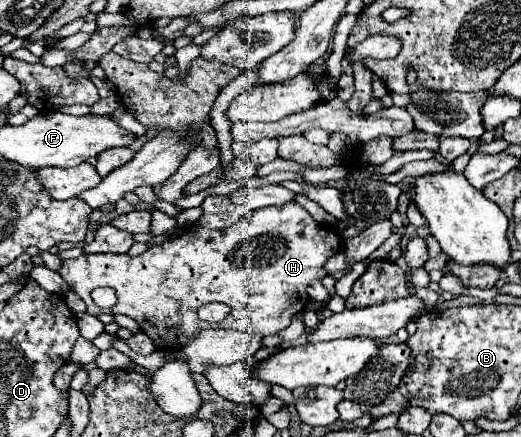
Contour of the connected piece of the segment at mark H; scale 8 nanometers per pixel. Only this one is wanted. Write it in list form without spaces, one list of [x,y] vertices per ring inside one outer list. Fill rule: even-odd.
[[[287,202],[283,206],[267,206],[251,212],[249,216],[239,218],[233,226],[221,230],[209,230],[201,224],[187,226],[175,238],[165,240],[163,244],[151,246],[147,252],[131,258],[129,254],[81,254],[75,260],[65,260],[59,268],[61,278],[69,284],[73,292],[77,292],[85,304],[89,314],[113,312],[131,316],[141,330],[153,338],[159,350],[181,348],[187,338],[195,336],[197,330],[205,328],[223,328],[223,330],[241,330],[253,332],[259,336],[277,334],[279,330],[291,324],[291,318],[309,302],[307,288],[315,280],[323,280],[327,276],[325,262],[341,250],[341,236],[335,230],[329,230],[315,222],[311,214],[299,202]],[[99,286],[111,286],[117,290],[117,306],[115,308],[99,308],[91,300],[91,290]],[[209,302],[223,302],[231,308],[225,320],[221,322],[203,322],[197,318],[197,308]]]

